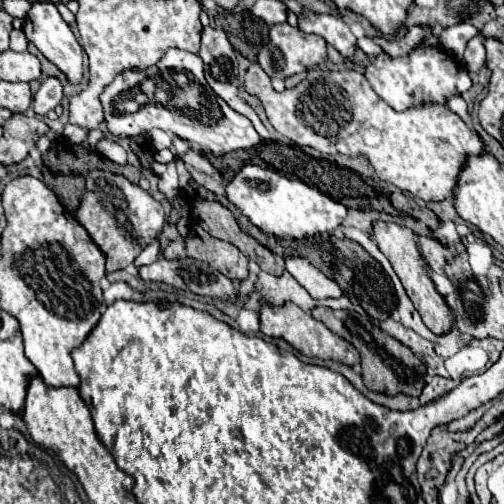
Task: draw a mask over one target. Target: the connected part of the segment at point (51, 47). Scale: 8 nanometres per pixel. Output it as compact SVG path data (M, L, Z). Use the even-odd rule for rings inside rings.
M50 1L34 3L28 11L28 15L24 17L24 33L26 33L28 41L32 41L48 61L58 65L72 83L80 83L80 79L82 79L82 47L76 41L70 25L58 13L54 3L50 3Z

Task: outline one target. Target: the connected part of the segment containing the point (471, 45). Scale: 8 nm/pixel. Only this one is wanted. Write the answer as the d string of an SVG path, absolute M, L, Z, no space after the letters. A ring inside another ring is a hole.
M476 35L468 41L468 47L462 57L462 65L468 71L478 71L484 65L484 35Z

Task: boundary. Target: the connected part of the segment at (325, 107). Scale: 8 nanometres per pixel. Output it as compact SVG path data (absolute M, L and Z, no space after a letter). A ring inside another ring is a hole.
M254 63L246 71L244 87L248 93L260 97L266 115L278 133L292 137L298 145L314 147L320 153L332 149L352 157L364 155L382 181L392 183L402 191L410 191L424 201L442 201L452 197L464 159L482 153L484 147L478 133L474 133L448 107L422 105L398 113L384 103L366 77L354 69L328 71L314 67L296 87L278 93L270 85L270 77Z

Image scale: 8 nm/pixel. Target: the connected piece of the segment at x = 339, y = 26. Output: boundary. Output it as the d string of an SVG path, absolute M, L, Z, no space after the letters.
M302 9L302 17L298 19L298 29L304 33L316 33L326 39L326 43L334 45L344 57L352 57L356 49L356 37L348 29L348 25L334 15L322 15L314 13L314 19L310 19L312 11Z

